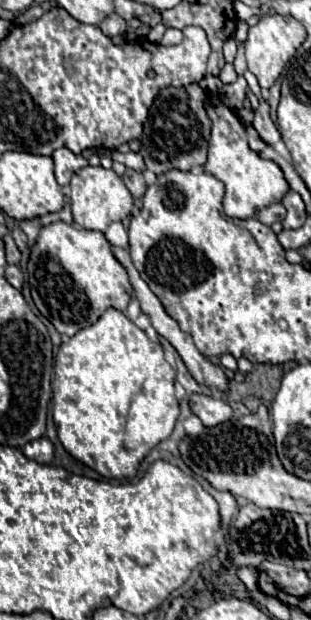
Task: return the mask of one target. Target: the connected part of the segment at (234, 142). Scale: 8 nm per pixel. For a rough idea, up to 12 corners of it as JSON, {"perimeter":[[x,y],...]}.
{"perimeter":[[209,97],[205,171],[231,219],[283,199],[281,169],[247,145],[239,115]]}

